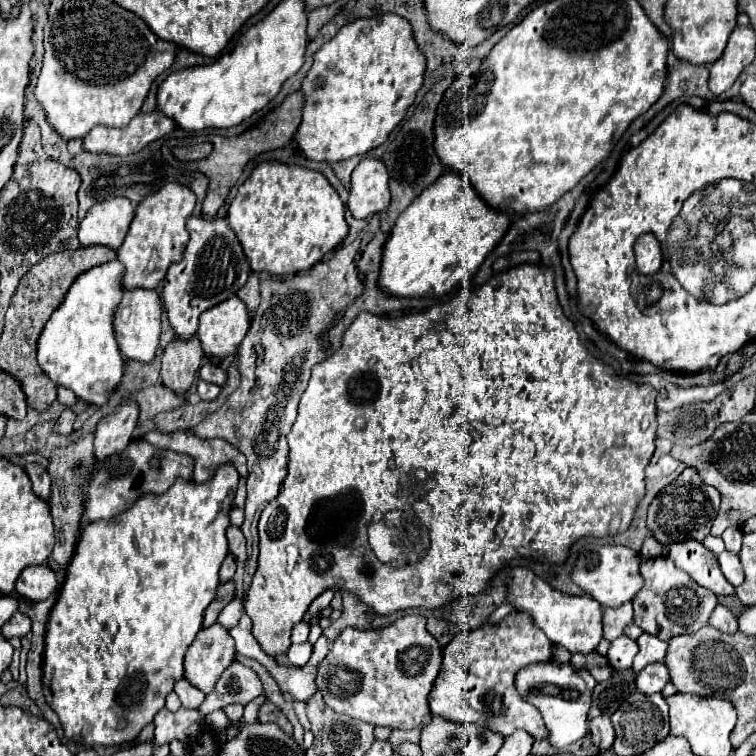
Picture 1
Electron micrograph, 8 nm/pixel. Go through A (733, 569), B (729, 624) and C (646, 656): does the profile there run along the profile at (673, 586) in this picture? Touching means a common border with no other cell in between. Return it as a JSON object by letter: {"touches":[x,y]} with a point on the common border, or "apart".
{"A":"apart","B":{"touches":[711,613]},"C":{"touches":[655,636]}}

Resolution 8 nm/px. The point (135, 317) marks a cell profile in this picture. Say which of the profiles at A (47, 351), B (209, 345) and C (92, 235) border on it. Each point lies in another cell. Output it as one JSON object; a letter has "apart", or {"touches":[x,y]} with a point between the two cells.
{"A":{"touches":[113,329]},"B":"apart","C":"apart"}

